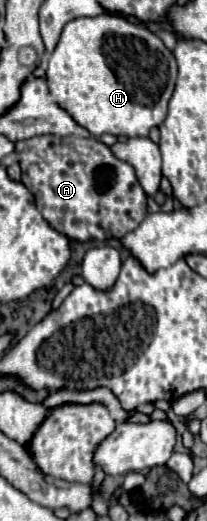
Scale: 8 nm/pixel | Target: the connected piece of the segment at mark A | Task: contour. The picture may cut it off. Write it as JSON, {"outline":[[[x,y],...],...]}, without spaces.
{"outline":[[[38,135],[16,141],[22,183],[32,193],[48,225],[74,241],[120,239],[146,217],[146,193],[136,181],[132,165],[120,161],[108,145],[96,139]]]}

